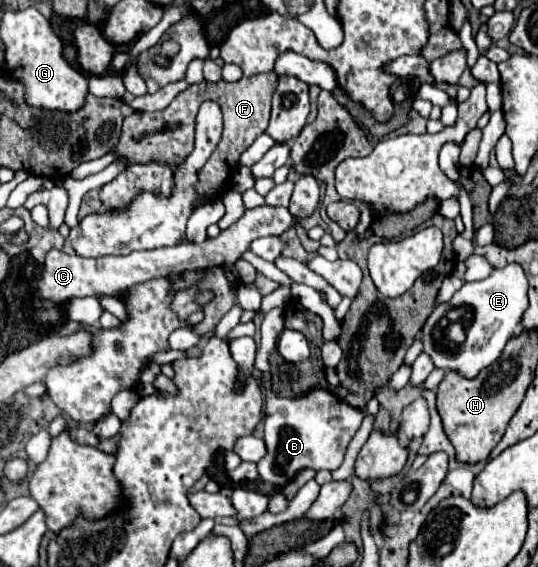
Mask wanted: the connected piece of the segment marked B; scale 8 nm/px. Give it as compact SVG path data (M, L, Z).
M273 308L265 314L261 324L261 346L257 350L255 366L263 372L263 390L267 396L265 402L265 444L267 456L257 462L259 478L263 482L271 482L275 486L285 486L295 478L297 472L311 468L311 470L337 470L345 458L347 446L355 432L361 426L365 416L365 408L353 408L345 400L337 398L325 388L313 388L299 398L281 398L271 392L271 376L269 376L269 354L275 348L277 334L283 332L283 310Z

